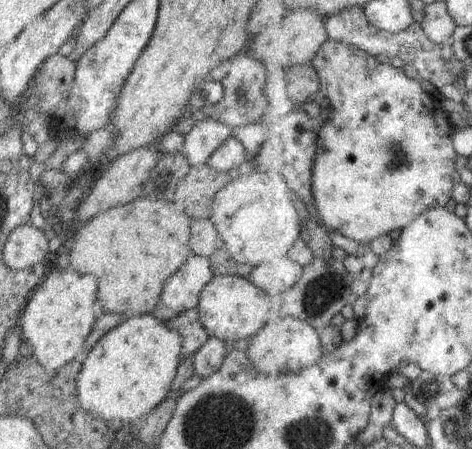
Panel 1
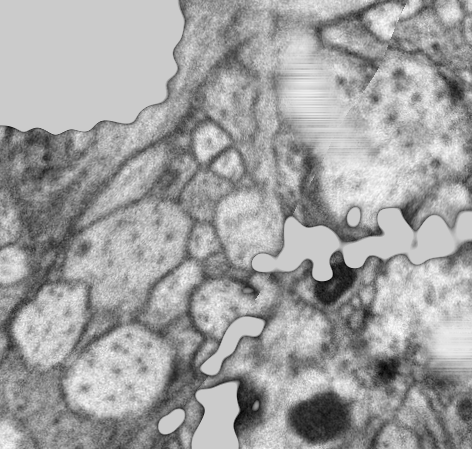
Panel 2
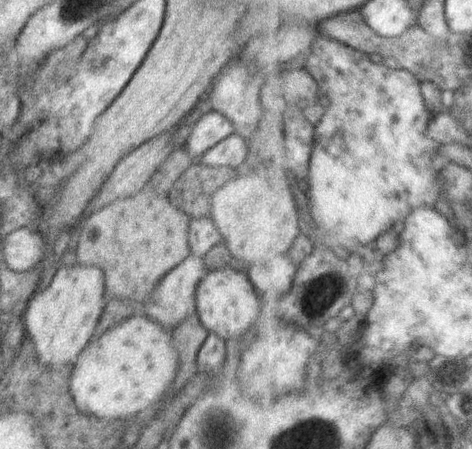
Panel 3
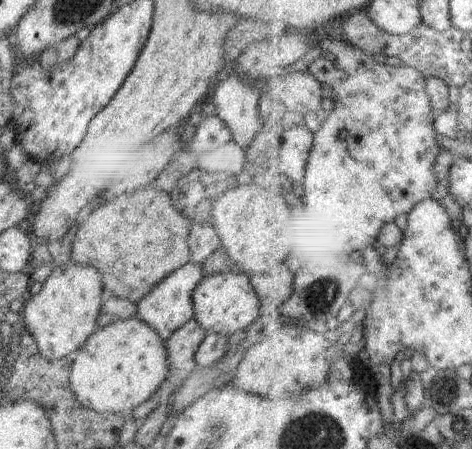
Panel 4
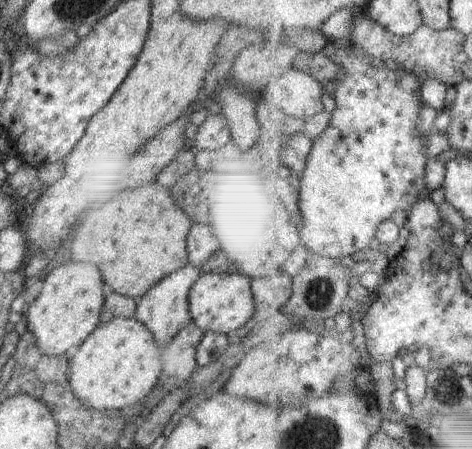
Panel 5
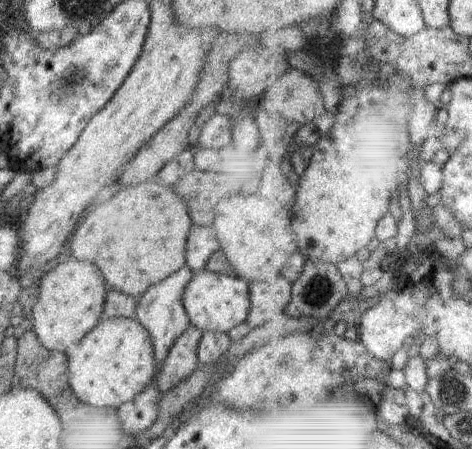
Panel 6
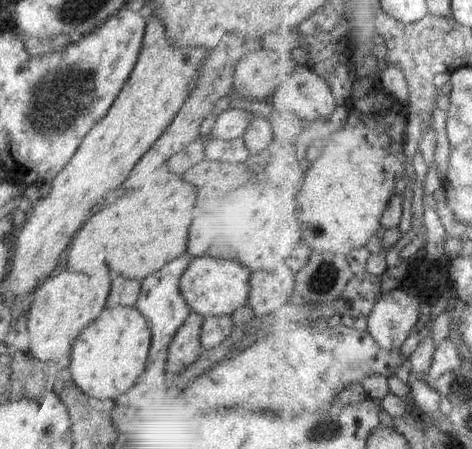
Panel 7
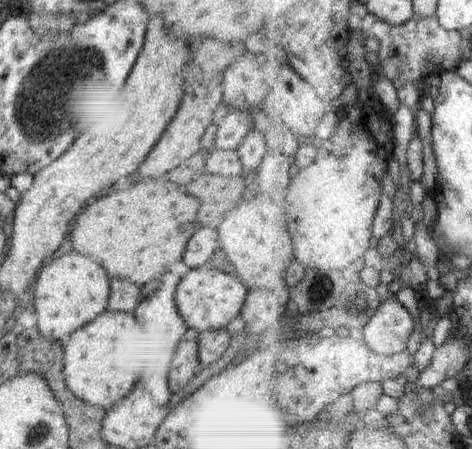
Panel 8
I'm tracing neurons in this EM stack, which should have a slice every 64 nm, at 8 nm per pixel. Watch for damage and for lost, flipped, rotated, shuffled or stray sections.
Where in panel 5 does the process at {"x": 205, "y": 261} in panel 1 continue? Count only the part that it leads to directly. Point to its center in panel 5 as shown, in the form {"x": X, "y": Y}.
{"x": 165, "y": 309}

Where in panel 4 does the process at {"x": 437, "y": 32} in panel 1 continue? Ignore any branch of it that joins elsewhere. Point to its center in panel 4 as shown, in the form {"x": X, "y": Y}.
{"x": 437, "y": 8}

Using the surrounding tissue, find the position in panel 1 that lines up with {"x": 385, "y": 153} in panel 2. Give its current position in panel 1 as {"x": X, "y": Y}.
{"x": 368, "y": 172}

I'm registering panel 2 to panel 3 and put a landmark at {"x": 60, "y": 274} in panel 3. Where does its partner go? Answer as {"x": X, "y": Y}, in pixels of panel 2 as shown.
{"x": 45, "y": 289}

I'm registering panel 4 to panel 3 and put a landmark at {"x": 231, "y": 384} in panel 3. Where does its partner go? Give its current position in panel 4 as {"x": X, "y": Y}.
{"x": 233, "y": 378}

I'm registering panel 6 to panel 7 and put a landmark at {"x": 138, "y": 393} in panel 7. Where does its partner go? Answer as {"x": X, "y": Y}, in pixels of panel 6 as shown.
{"x": 137, "y": 401}

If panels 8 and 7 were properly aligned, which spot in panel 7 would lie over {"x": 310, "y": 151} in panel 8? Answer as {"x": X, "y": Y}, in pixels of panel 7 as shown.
{"x": 321, "y": 145}

